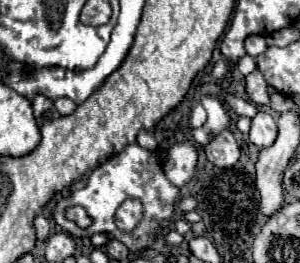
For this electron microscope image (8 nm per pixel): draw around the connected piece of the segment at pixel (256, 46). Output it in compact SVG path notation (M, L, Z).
M249 35L249 37L245 39L245 51L247 51L247 55L257 57L257 55L261 55L265 49L267 49L265 37L261 37L261 35Z

